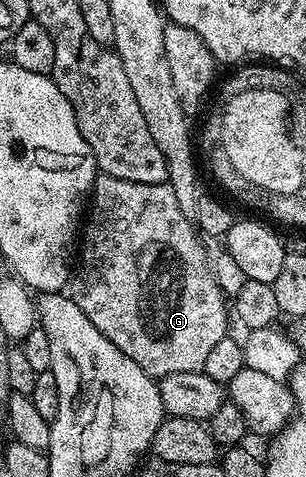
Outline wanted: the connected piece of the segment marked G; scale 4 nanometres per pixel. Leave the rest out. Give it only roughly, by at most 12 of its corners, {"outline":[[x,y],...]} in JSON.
{"outline":[[94,181],[71,296],[154,379],[230,332],[167,183]]}

